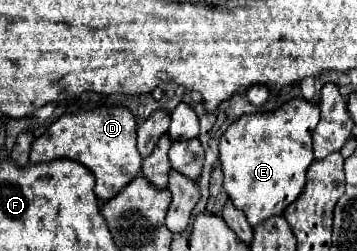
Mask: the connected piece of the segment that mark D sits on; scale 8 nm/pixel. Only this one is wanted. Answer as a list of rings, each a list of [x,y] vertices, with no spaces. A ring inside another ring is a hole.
[[[99,107],[59,117],[39,139],[33,141],[29,163],[71,159],[95,175],[95,195],[101,201],[113,199],[127,183],[141,173],[141,155],[135,145],[137,121],[127,107]]]

